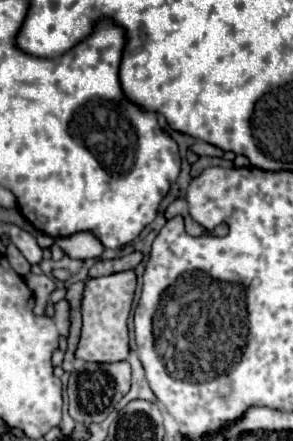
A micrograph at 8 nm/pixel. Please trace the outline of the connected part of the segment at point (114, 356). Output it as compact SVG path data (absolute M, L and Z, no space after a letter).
M133 270L99 276L99 278L87 278L83 288L83 300L81 300L83 328L81 328L81 340L75 352L77 358L85 362L95 362L95 364L127 360L129 356L127 318L129 318L135 286L137 286L137 278Z

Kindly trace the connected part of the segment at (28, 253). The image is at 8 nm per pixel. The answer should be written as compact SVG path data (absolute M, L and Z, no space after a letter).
M11 226L11 242L21 250L21 254L27 258L29 264L41 262L41 248L29 232L21 230L19 226Z

